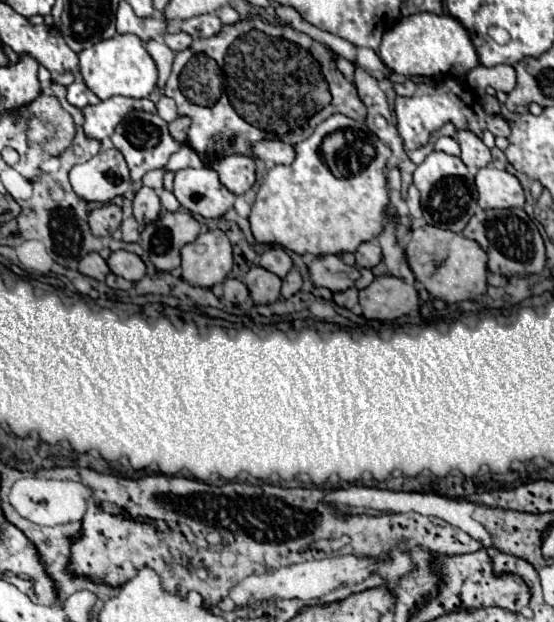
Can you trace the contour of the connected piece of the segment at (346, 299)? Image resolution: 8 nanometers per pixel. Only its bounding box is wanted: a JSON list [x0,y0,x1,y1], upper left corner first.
[333,289,357,309]

